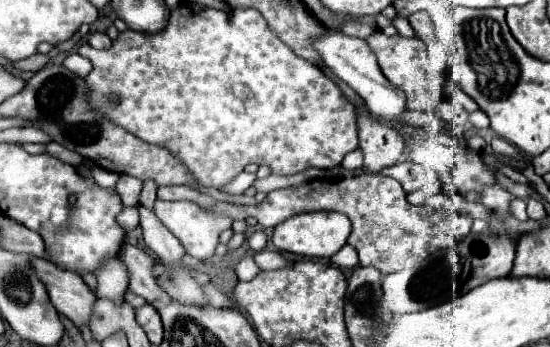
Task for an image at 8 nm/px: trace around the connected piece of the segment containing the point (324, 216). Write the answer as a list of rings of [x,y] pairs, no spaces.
[[[309,212],[309,214],[297,214],[275,226],[273,232],[273,244],[281,252],[293,252],[305,258],[331,258],[339,248],[345,246],[347,236],[351,232],[351,222],[347,216],[339,212]]]

